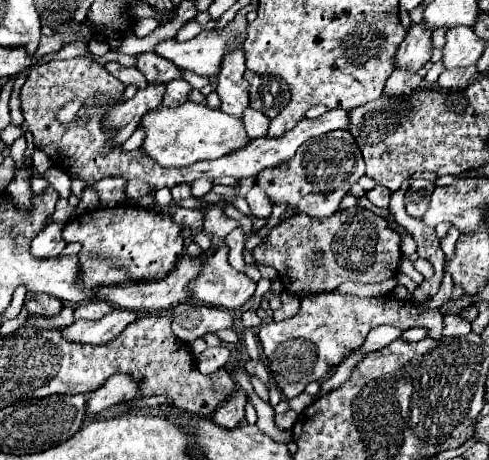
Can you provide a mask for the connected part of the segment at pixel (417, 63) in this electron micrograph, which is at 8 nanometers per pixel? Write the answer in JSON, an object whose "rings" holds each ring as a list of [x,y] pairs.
{"rings":[[[417,23],[413,25],[403,43],[397,49],[395,55],[395,67],[397,69],[411,69],[411,71],[419,71],[431,57],[431,29],[427,29],[427,25]]]}

